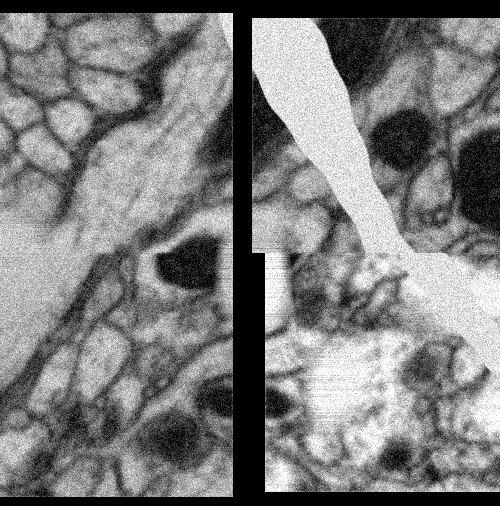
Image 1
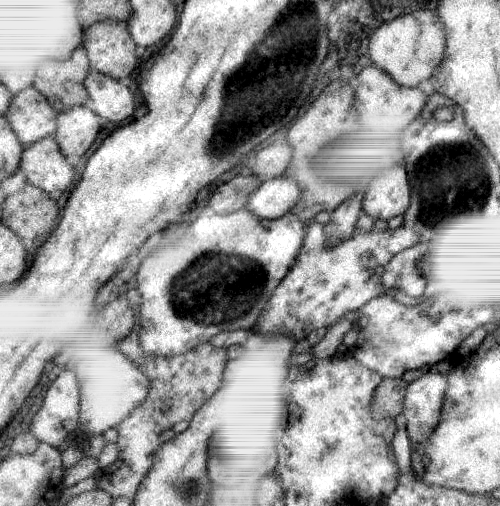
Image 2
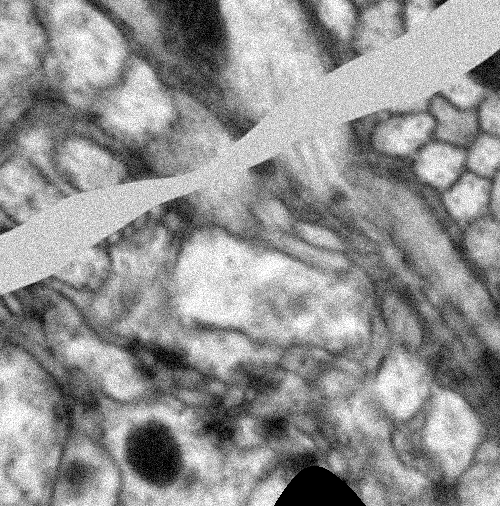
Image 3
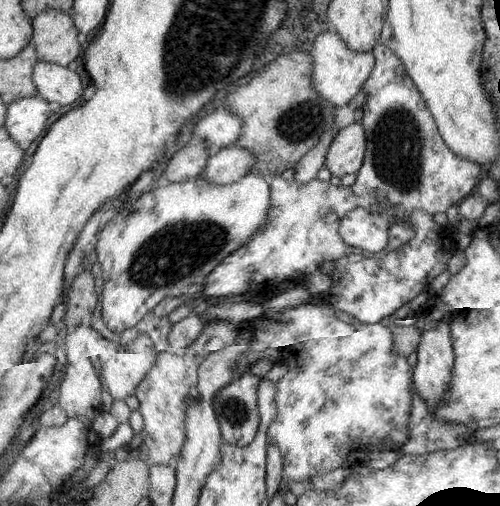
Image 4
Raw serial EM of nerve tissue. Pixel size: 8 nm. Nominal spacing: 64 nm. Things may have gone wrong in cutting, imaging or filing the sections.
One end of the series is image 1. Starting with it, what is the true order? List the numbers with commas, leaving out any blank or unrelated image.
1, 2, 4, 3

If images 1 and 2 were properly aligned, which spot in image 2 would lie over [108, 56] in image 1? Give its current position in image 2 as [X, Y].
[112, 60]

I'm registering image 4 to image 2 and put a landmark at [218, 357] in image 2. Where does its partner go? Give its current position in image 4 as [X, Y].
[166, 320]

